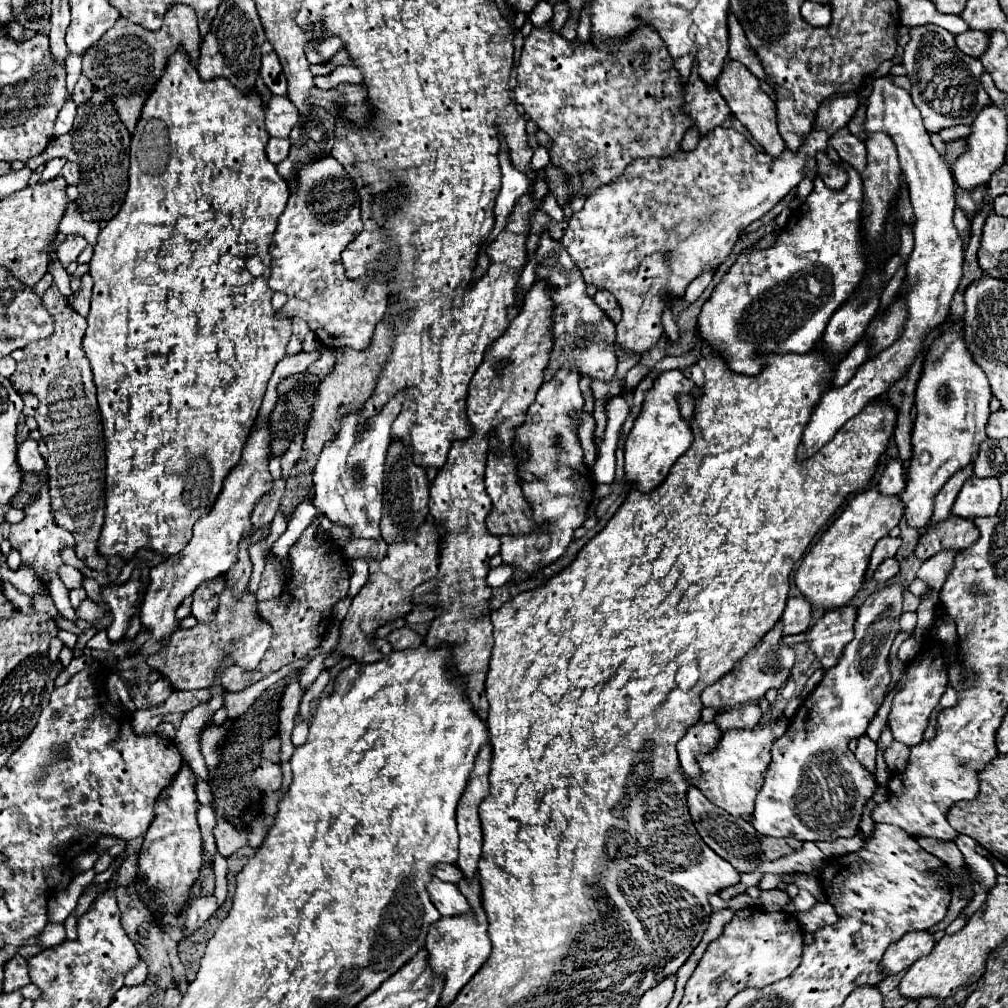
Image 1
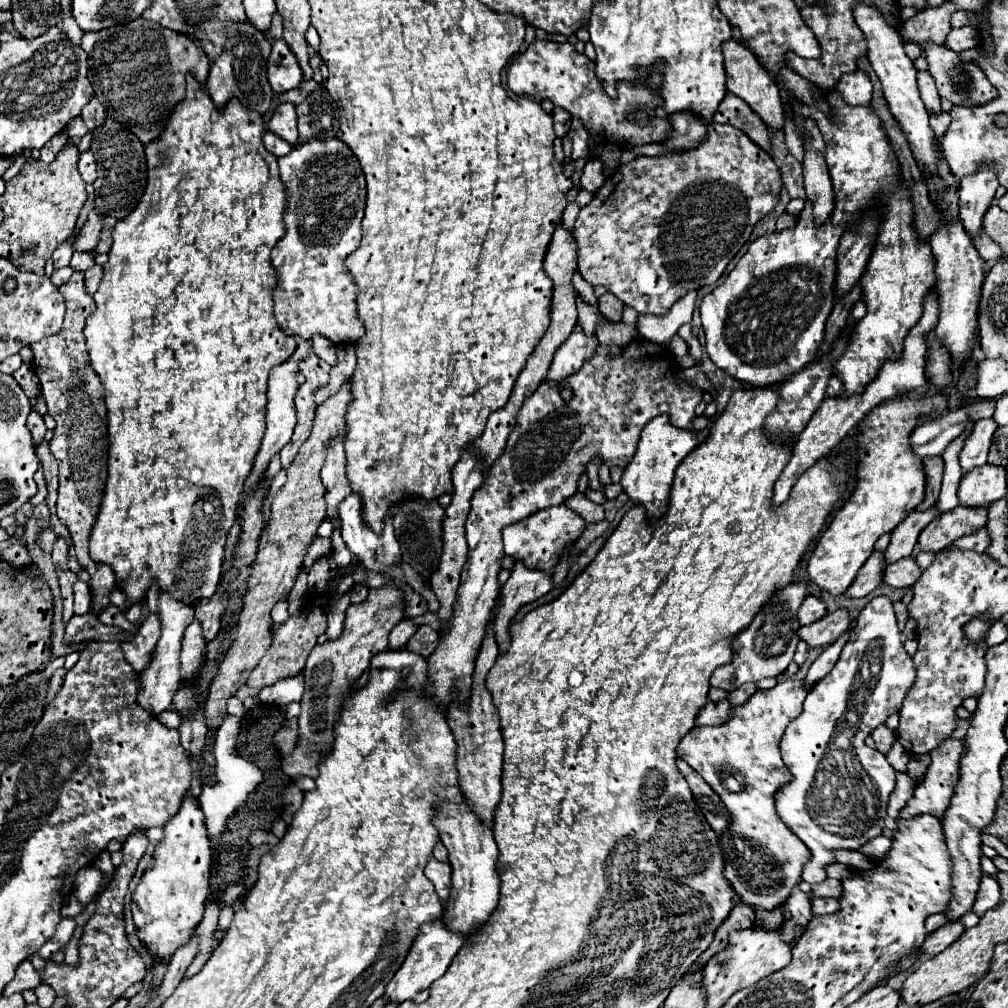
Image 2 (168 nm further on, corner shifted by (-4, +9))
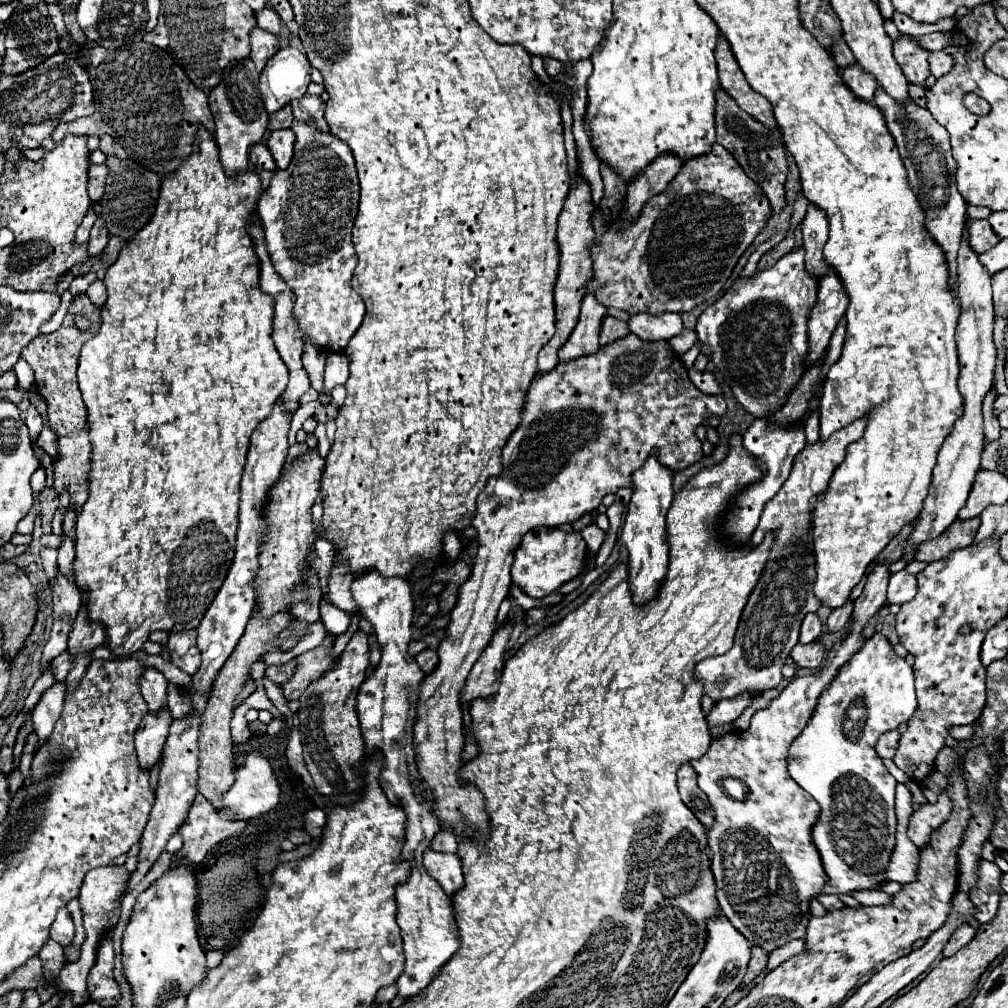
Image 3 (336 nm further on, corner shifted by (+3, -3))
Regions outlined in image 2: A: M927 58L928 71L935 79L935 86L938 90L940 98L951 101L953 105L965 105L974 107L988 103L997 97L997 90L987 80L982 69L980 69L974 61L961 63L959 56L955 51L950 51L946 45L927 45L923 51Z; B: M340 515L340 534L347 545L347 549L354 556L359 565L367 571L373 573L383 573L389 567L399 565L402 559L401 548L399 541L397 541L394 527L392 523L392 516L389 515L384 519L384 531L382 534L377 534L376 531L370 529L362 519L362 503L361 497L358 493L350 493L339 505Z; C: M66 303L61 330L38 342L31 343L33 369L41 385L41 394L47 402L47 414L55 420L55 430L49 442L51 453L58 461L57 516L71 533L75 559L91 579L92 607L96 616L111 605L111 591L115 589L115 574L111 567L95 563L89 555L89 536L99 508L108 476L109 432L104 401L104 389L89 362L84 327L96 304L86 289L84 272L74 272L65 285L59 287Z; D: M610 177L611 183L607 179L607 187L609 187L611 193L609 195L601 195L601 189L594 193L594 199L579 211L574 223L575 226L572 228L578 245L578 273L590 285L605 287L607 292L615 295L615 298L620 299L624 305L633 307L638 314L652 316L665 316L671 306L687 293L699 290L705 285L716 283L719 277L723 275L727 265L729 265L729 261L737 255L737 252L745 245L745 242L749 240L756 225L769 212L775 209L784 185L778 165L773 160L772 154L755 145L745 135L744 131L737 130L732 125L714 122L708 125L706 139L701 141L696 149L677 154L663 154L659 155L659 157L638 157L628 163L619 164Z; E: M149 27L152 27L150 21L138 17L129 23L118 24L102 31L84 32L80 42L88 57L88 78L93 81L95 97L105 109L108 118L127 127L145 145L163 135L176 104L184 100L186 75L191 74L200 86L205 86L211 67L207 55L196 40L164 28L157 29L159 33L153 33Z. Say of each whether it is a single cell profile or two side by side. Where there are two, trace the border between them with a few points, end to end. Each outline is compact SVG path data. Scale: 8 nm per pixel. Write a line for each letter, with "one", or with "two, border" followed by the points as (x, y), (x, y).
A: one
B: one
C: one
D: one
E: one

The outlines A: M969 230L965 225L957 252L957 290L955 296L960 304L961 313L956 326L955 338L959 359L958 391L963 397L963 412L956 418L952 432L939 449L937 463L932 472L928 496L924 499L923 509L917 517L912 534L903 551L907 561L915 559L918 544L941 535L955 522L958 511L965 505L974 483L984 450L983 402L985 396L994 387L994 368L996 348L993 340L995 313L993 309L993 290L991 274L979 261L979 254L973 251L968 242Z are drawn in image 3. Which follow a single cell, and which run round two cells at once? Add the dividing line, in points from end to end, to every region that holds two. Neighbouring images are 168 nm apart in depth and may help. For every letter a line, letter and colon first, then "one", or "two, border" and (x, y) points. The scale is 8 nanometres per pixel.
A: one

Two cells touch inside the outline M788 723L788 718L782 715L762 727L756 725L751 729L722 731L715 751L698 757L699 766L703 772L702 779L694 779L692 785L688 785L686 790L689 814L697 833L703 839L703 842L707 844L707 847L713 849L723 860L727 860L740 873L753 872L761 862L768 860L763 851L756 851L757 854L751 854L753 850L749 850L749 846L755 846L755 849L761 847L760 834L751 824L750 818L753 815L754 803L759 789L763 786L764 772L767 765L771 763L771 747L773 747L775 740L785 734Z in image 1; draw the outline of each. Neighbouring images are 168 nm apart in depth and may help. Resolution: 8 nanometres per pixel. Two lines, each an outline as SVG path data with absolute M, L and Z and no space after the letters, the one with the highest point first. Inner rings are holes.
M782 715L762 727L756 725L751 729L722 731L715 751L698 757L702 779L694 779L692 786L696 786L709 801L732 816L751 818L757 794L763 786L764 772L771 763L771 747L775 740L785 734L788 723L788 718Z
M688 785L686 801L695 829L703 842L707 844L707 847L713 849L717 855L721 856L723 860L727 860L729 864L732 864L737 872L753 872L761 862L768 860L763 851L756 851L757 854L751 854L753 850L749 850L749 846L755 846L755 849L761 847L760 834L751 824L750 818L743 819L723 811L719 806L709 801L696 786Z

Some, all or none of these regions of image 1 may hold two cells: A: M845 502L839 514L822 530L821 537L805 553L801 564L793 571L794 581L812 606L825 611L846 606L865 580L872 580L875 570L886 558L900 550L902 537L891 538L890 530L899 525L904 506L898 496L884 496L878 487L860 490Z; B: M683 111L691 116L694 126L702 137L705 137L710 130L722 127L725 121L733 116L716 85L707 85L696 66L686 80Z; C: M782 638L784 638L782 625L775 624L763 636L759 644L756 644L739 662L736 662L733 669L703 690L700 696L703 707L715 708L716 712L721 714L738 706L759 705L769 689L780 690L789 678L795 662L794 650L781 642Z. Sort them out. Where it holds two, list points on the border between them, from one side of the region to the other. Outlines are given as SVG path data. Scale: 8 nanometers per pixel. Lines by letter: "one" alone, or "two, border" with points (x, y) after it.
A: two, border (887, 535), (885, 534), (872, 547), (865, 572), (866, 579)
B: one
C: one

